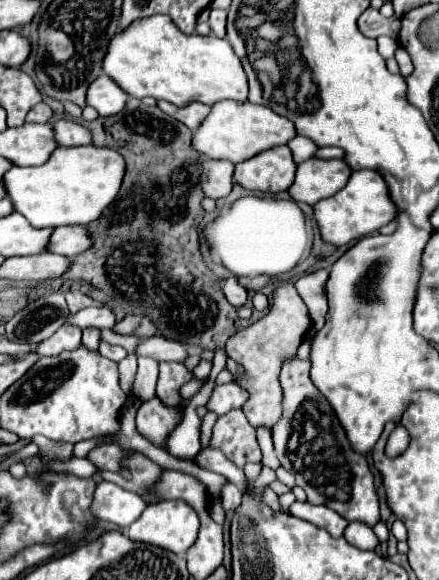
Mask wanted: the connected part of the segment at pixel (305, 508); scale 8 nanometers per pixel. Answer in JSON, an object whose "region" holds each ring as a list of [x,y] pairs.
{"region":[[[294,501],[290,505],[290,513],[298,519],[304,519],[316,527],[326,529],[328,533],[332,533],[332,537],[342,537],[348,521],[344,517],[340,517],[336,511],[324,507],[324,505],[312,505],[308,501]]]}

